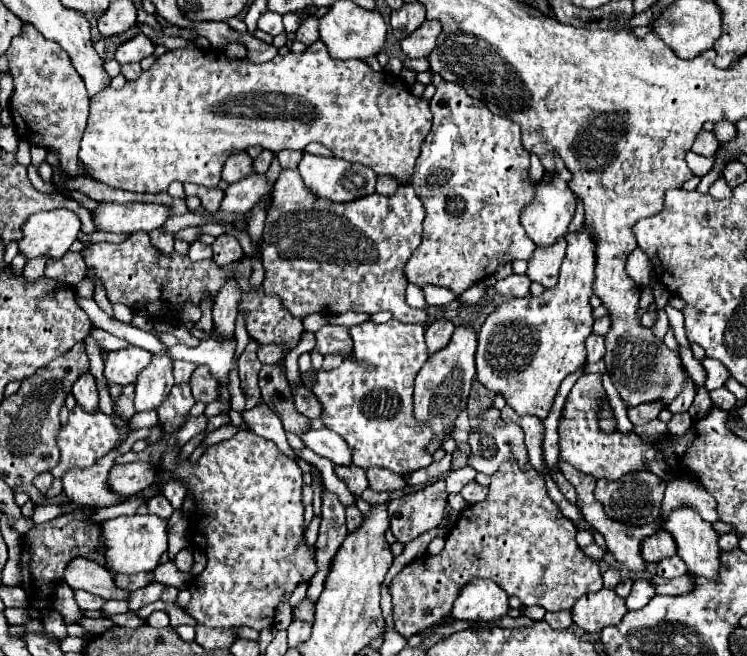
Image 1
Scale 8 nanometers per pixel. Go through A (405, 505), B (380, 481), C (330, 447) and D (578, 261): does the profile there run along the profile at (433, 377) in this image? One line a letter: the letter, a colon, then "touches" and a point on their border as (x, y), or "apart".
A: apart
B: apart
C: apart
D: touches (474, 356)

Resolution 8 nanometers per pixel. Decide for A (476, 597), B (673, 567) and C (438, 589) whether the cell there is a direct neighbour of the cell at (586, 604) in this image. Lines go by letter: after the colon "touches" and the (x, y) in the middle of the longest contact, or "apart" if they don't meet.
A: apart
B: apart
C: touches (584, 594)

